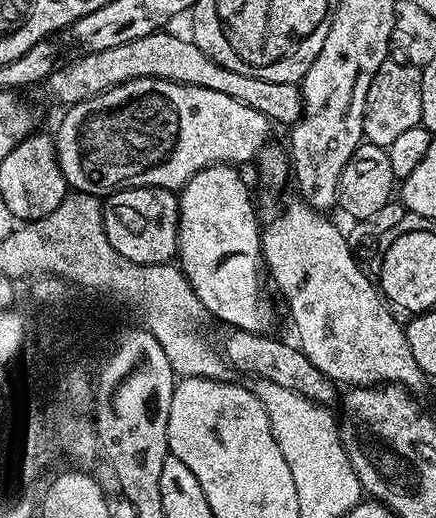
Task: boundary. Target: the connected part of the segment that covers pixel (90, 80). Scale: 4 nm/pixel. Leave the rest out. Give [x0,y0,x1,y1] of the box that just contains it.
[46,30,302,126]

